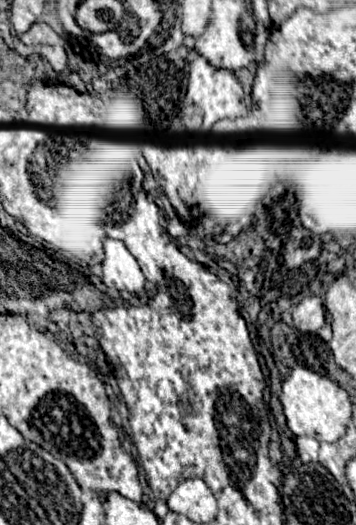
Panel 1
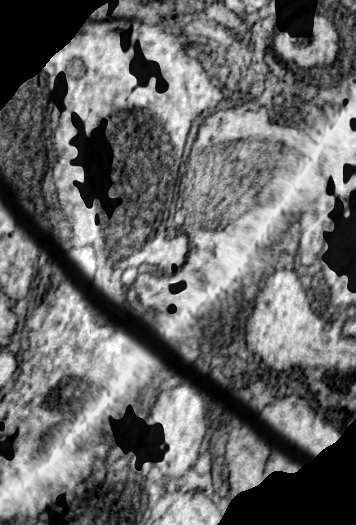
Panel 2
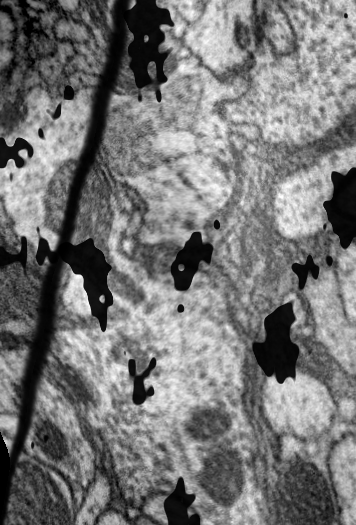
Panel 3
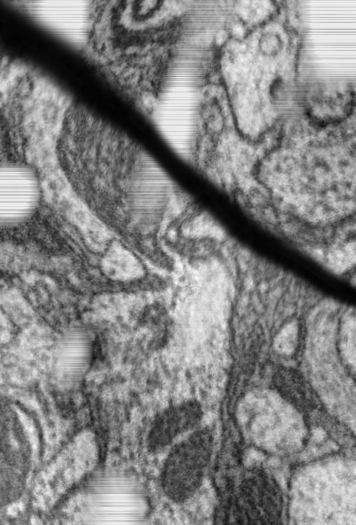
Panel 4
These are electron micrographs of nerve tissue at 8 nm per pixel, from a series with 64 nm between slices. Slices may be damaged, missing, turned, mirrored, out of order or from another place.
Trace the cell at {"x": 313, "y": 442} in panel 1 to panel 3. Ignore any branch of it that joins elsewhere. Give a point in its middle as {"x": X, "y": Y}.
{"x": 290, "y": 449}

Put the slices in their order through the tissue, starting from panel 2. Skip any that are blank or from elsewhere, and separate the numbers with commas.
2, 4, 3, 1

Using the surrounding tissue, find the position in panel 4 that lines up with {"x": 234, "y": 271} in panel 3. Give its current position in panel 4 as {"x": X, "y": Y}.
{"x": 248, "y": 276}

